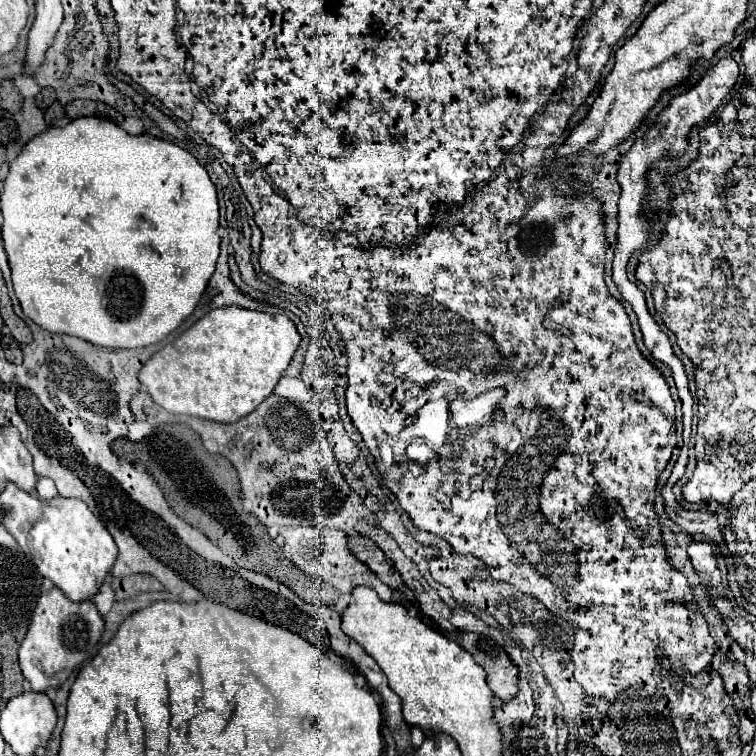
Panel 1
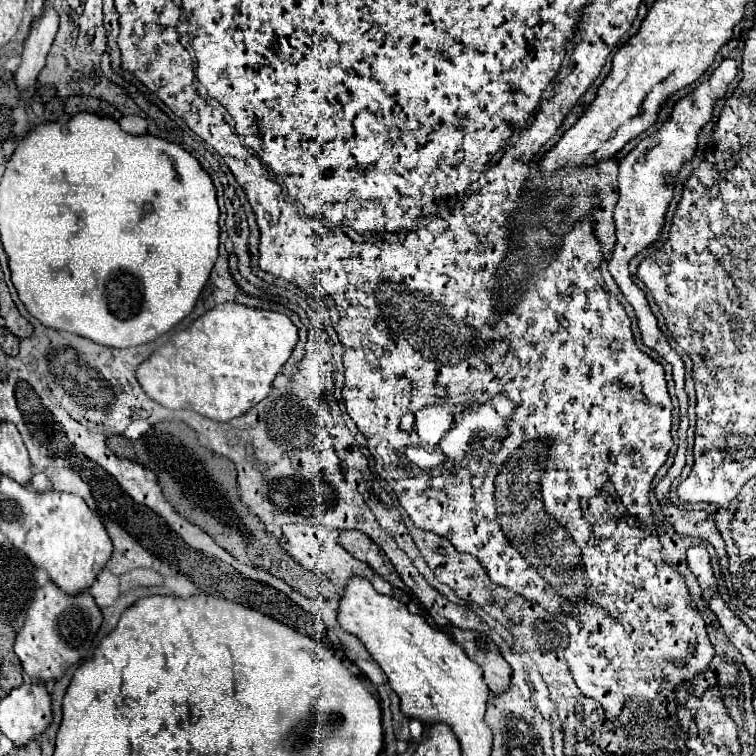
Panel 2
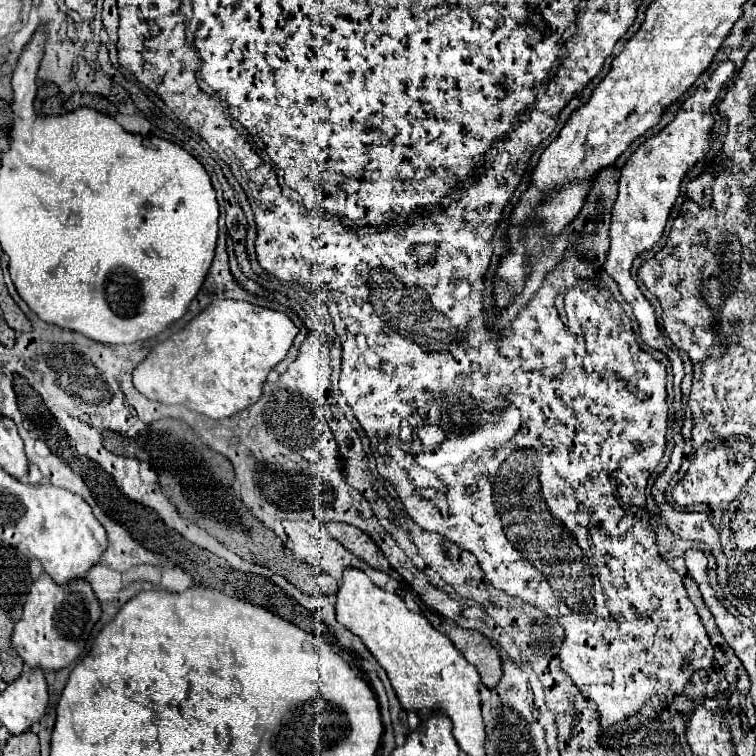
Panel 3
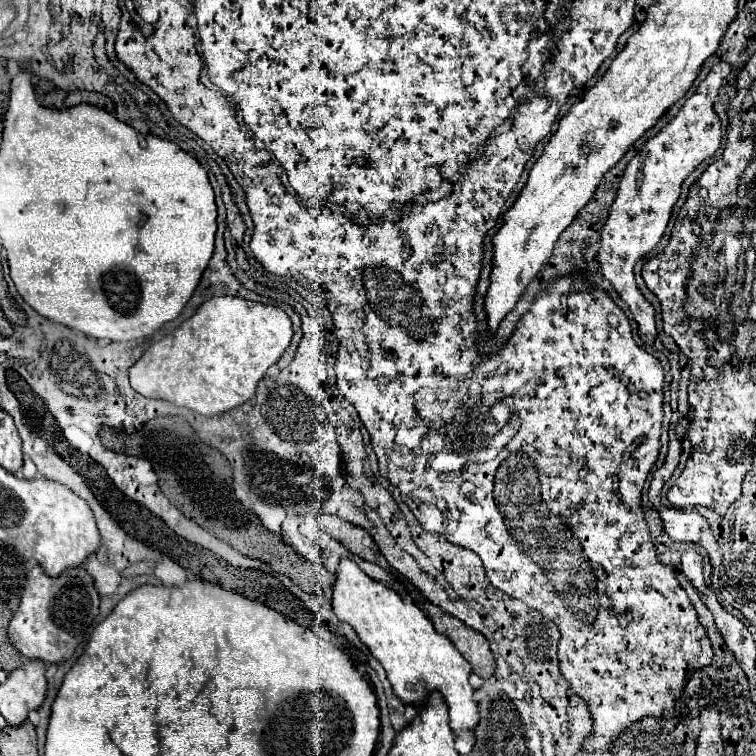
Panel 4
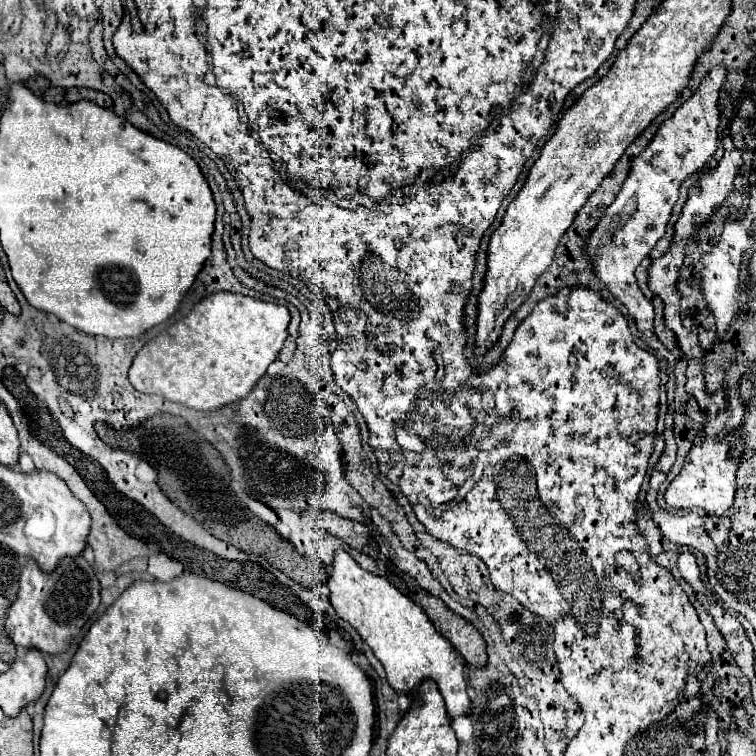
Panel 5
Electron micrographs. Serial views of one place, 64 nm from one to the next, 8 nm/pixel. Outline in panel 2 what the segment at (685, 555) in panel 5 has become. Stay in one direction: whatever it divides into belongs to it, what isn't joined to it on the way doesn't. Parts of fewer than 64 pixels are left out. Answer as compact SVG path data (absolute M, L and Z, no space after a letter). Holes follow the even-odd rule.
M696 544L696 546L688 548L688 566L694 572L694 576L698 578L702 588L706 584L712 584L710 582L712 578L710 578L710 573L708 572L714 572L714 570L712 570L712 564L710 564L710 554L708 554L704 544Z

